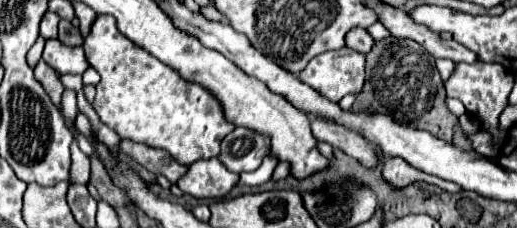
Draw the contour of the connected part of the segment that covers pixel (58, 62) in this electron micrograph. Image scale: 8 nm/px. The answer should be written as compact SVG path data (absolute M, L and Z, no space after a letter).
M47 40L43 60L59 74L83 74L89 68L81 46L65 46L59 40Z

